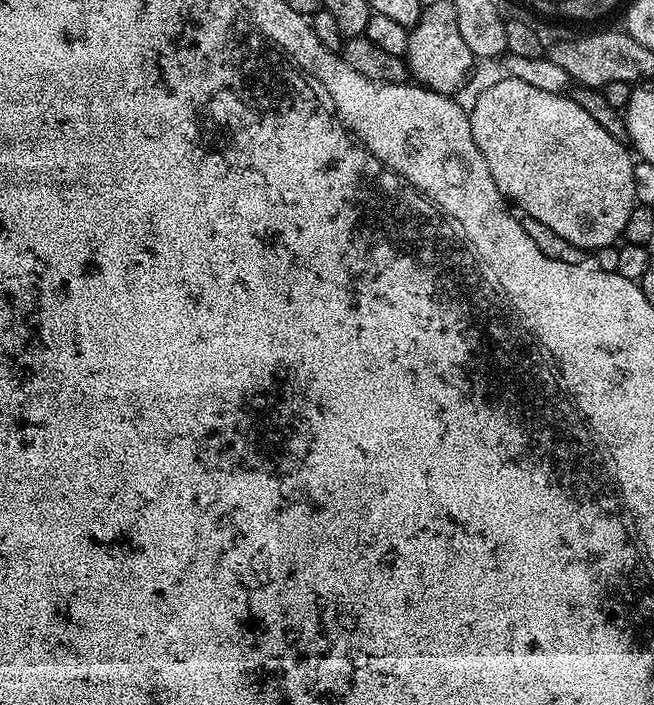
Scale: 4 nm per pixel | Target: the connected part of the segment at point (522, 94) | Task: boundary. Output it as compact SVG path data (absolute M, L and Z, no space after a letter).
M507 76L498 84L479 93L473 100L476 101L473 102L472 108L470 104L468 121L470 122L470 130L474 134L474 142L478 142L478 150L482 150L482 158L486 158L486 166L490 166L490 178L494 178L494 186L498 186L498 190L509 205L515 206L524 216L538 218L538 222L550 226L550 230L554 230L554 234L566 238L566 242L574 242L574 246L579 248L589 250L611 248L623 237L626 221L630 219L630 214L637 206L633 153L627 147L624 149L625 145L621 141L606 134L606 130L602 130L602 126L598 126L598 122L594 122L594 118L590 118L590 114L586 114L586 110L582 110L582 106L578 106L571 95L538 90L535 86L527 85L526 82Z

